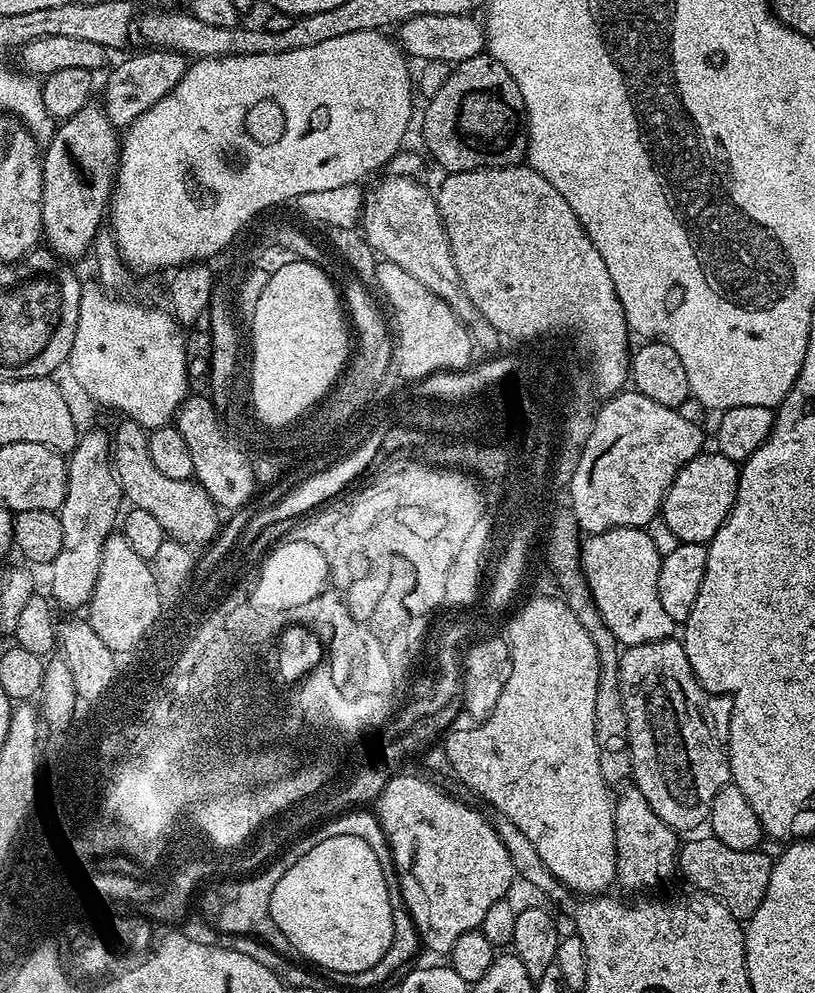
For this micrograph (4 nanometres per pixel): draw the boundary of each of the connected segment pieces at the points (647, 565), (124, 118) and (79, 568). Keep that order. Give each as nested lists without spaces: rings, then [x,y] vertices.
[[[611,528],[583,537],[580,546],[580,568],[588,583],[604,625],[622,646],[667,640],[678,625],[658,598],[658,570],[661,555],[654,539],[642,528]]]
[[[164,49],[144,50],[137,56],[132,56],[129,60],[124,60],[108,76],[108,81],[104,84],[104,97],[102,103],[104,112],[110,118],[110,122],[116,125],[117,129],[123,130],[132,121],[137,120],[154,102],[158,102],[186,74],[190,63],[189,57],[181,52],[167,52]]]
[[[88,432],[79,437],[76,447],[67,457],[68,489],[58,515],[62,522],[62,550],[50,566],[52,592],[50,596],[64,608],[83,609],[94,594],[98,570],[102,566],[102,550],[106,538],[113,535],[121,515],[122,495],[113,468],[113,453],[107,432]]]

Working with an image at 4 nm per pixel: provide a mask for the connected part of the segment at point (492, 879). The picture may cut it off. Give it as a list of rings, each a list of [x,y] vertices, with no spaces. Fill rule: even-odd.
[[[396,774],[388,779],[375,801],[374,811],[392,852],[391,867],[396,868],[396,880],[404,895],[401,896],[402,903],[408,907],[421,945],[432,952],[451,953],[454,942],[458,942],[462,934],[477,931],[482,918],[486,918],[486,910],[490,910],[494,902],[505,899],[510,890],[514,873],[510,854],[506,854],[506,846],[502,846],[502,838],[494,834],[494,826],[486,822],[479,807],[471,808],[447,796],[442,789],[435,788],[420,776]]]

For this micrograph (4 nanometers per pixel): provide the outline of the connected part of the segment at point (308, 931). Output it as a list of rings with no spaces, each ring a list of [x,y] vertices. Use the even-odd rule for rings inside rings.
[[[339,836],[326,838],[318,842],[302,858],[278,878],[278,886],[274,886],[274,894],[270,894],[270,918],[278,926],[281,934],[292,944],[295,955],[303,958],[309,965],[317,964],[328,972],[337,974],[354,974],[362,970],[370,970],[386,950],[390,950],[390,942],[394,936],[394,918],[392,905],[394,897],[388,893],[388,880],[384,877],[385,865],[362,842],[362,838]]]

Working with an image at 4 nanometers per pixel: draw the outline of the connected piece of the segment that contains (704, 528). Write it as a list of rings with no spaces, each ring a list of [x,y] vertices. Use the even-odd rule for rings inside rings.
[[[705,450],[696,456],[670,482],[664,496],[662,517],[666,526],[682,544],[707,544],[718,534],[722,522],[736,504],[736,491],[740,470],[737,461],[726,458],[721,452]]]

